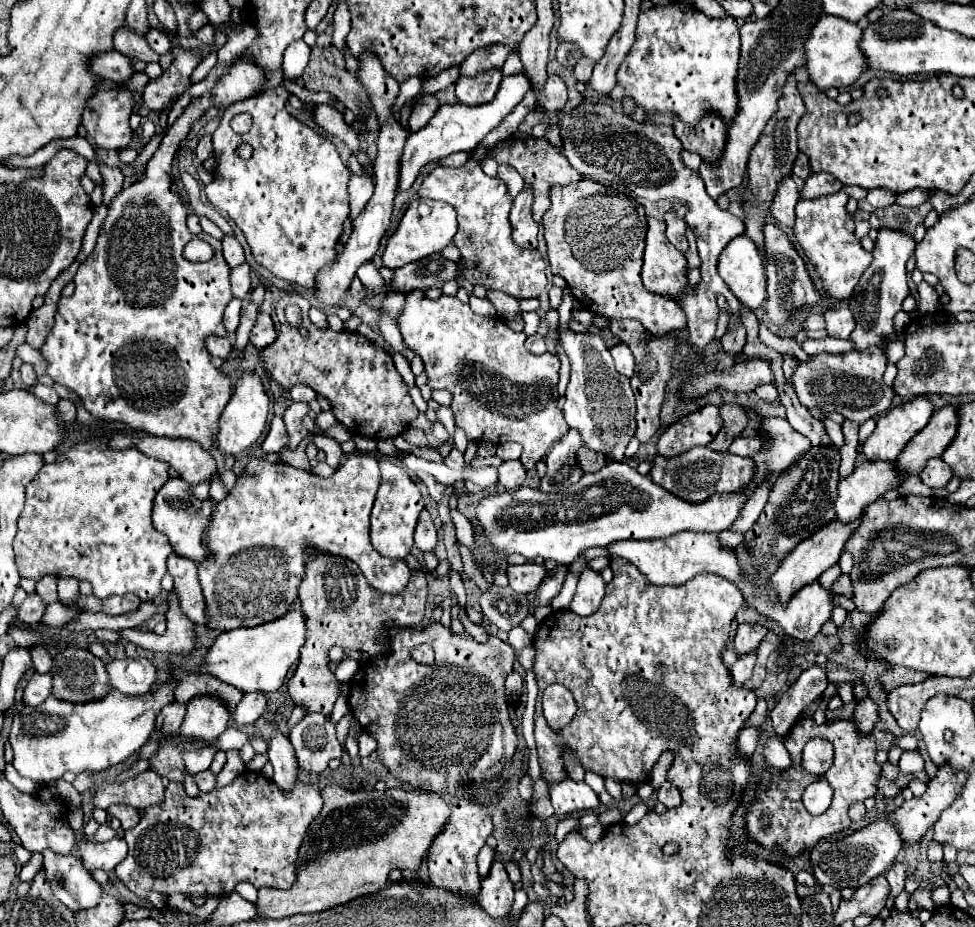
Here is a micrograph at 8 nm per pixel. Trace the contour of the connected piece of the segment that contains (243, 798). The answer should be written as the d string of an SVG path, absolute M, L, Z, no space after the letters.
M243 771L233 783L213 789L211 793L199 793L197 797L189 797L183 783L171 781L165 789L163 803L147 807L139 825L125 831L129 853L115 867L115 875L139 897L145 897L151 889L163 895L201 893L207 897L223 897L241 881L249 881L257 889L287 889L295 883L295 861L307 827L319 815L321 807L323 797L317 785L295 781L291 791L283 791L271 779L255 771Z

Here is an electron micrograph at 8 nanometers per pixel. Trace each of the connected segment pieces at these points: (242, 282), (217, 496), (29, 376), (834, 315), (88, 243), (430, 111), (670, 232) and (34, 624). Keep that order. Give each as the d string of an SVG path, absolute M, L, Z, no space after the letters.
M243 263L231 271L231 293L233 293L233 297L239 297L239 299L247 297L249 289L251 289L249 271L251 271L249 263Z
M215 477L215 479L211 481L211 499L213 499L215 503L219 503L219 501L223 501L227 495L229 495L229 489L223 485L223 481L221 481L219 477Z
M23 363L23 365L21 365L21 369L19 369L19 373L21 373L23 389L25 389L25 391L31 391L31 387L37 383L37 377L35 377L33 367L31 367L31 365L27 365L27 363Z
M847 307L839 311L825 311L825 323L827 323L827 333L837 339L849 339L855 329L855 317Z
M105 205L95 207L95 215L93 215L93 219L91 219L87 227L83 237L81 251L79 251L79 255L77 255L77 261L79 261L79 263L83 263L83 261L91 255L91 251L95 249L95 243L97 243L101 223L103 223L103 217L105 217L105 215L107 215L107 207L105 207Z
M423 95L417 101L417 105L413 107L413 111L411 111L411 117L409 117L409 135L419 131L431 119L431 115L435 115L439 107L440 104L435 95Z
M669 211L669 213L665 215L665 223L667 223L667 239L669 239L669 243L685 243L685 251L687 251L685 221L679 219L673 211Z
M27 595L27 599L23 601L23 605L19 607L17 617L23 621L23 625L37 629L41 623L41 615L45 611L45 603L39 599L39 595Z

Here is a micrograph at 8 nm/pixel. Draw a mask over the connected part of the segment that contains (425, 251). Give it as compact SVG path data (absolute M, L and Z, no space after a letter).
M417 197L407 207L397 231L389 237L385 253L383 253L383 265L389 269L399 269L411 261L419 261L423 257L439 253L443 247L447 247L453 241L455 233L457 233L455 207L443 201L431 201L431 199Z

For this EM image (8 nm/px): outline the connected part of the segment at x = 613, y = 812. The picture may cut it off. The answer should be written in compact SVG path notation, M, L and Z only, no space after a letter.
M607 809L607 811L603 811L601 815L599 815L599 825L603 825L603 827L609 827L609 825L617 825L617 823L621 823L623 821L623 817L621 817L621 813L619 813L619 809Z

